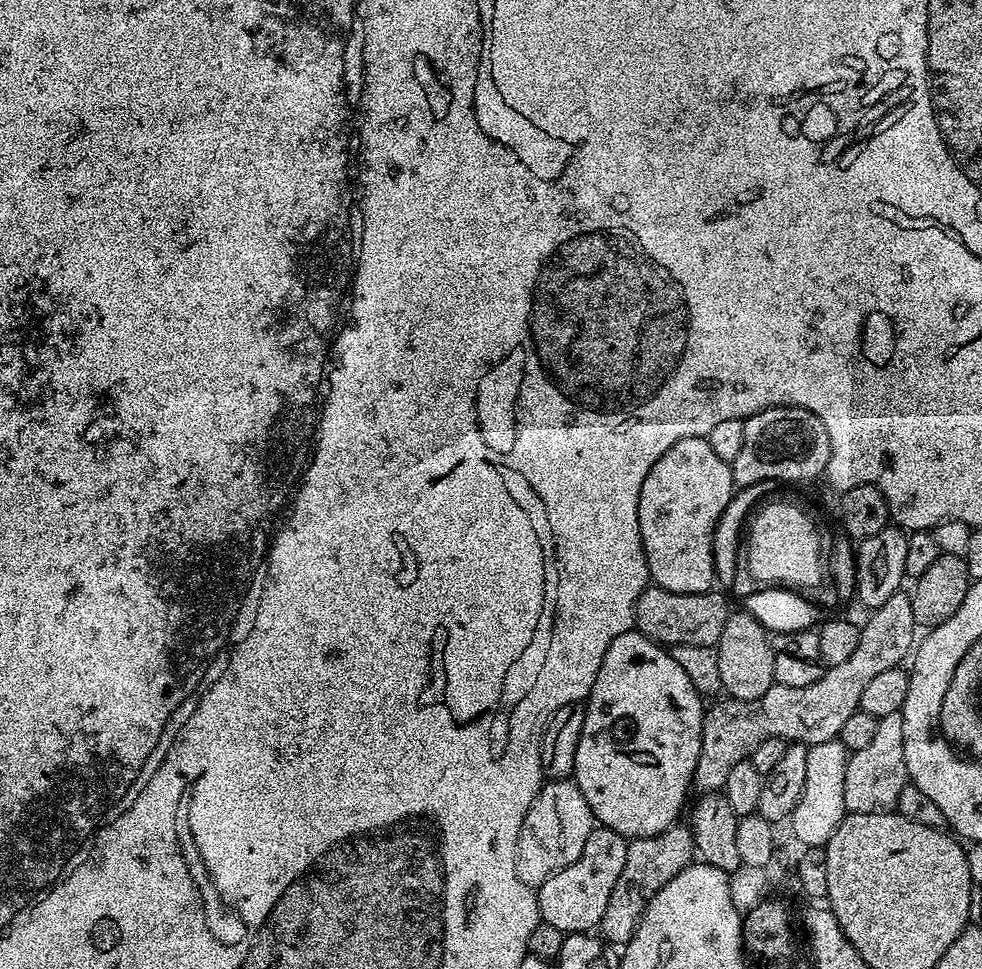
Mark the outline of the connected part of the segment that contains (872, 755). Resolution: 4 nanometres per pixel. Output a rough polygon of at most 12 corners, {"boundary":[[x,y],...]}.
{"boundary":[[886,714],[845,766],[848,812],[882,814],[910,783],[906,716]]}

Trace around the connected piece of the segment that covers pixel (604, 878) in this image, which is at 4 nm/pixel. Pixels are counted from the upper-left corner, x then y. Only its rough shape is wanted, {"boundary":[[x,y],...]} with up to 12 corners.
{"boundary":[[596,827],[536,892],[540,919],[599,929],[628,840]]}

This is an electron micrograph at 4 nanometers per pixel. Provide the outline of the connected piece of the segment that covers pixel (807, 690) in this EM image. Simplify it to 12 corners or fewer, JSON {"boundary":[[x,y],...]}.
{"boundary":[[912,597],[871,609],[858,647],[810,686],[721,699],[704,713],[692,783],[726,774],[770,737],[837,739],[862,689],[917,643]]}

